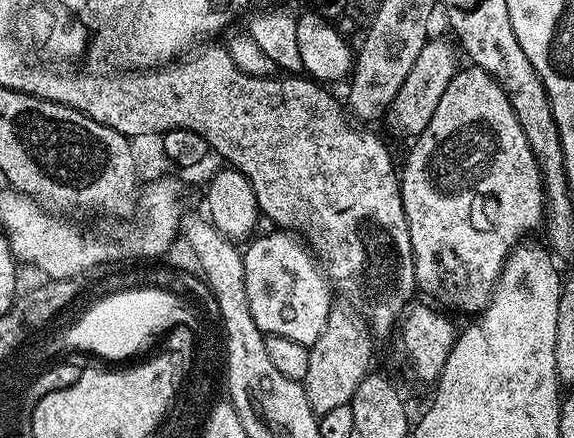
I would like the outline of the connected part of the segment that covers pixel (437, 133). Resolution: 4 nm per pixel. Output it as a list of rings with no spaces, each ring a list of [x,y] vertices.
[[[468,65],[460,69],[452,78],[452,82],[445,89],[444,95],[441,96],[440,103],[434,109],[433,118],[425,126],[425,130],[417,135],[414,139],[411,151],[407,154],[407,163],[401,166],[401,181],[399,191],[403,194],[403,207],[405,208],[405,217],[407,218],[407,227],[409,228],[409,240],[411,241],[411,251],[415,257],[415,284],[420,291],[423,290],[431,298],[436,298],[440,302],[440,307],[448,306],[451,310],[460,310],[467,316],[478,316],[487,302],[491,299],[491,294],[495,291],[497,280],[503,271],[503,265],[507,255],[520,245],[528,237],[530,230],[535,230],[544,225],[545,222],[545,203],[543,200],[543,181],[539,175],[537,162],[533,152],[529,148],[529,140],[525,140],[525,132],[521,132],[521,124],[513,112],[513,104],[509,104],[509,96],[479,66]]]

